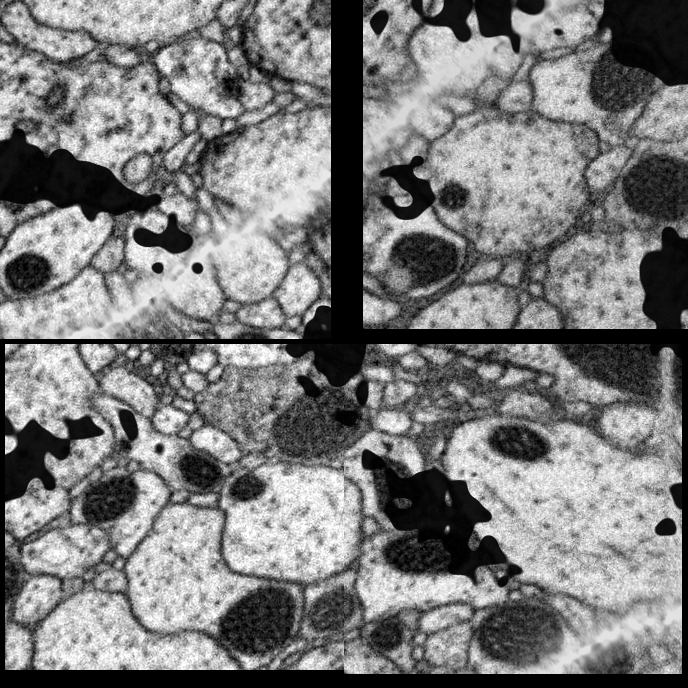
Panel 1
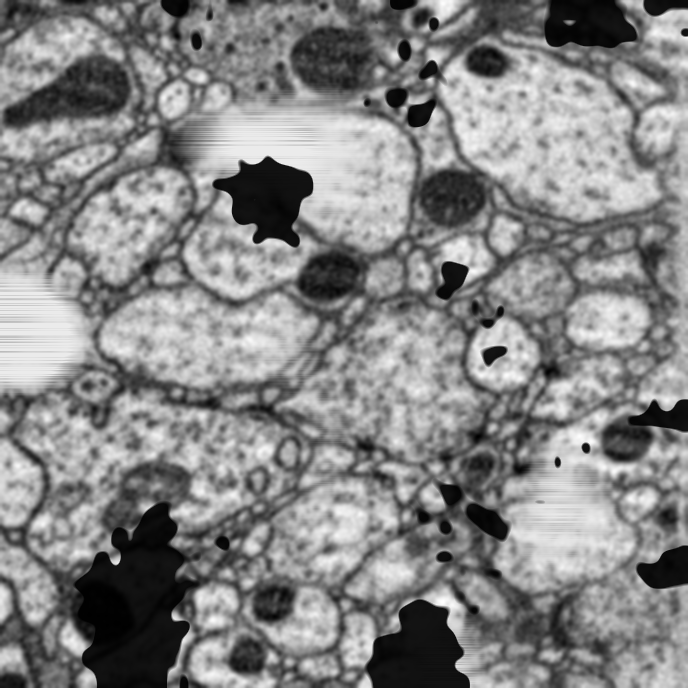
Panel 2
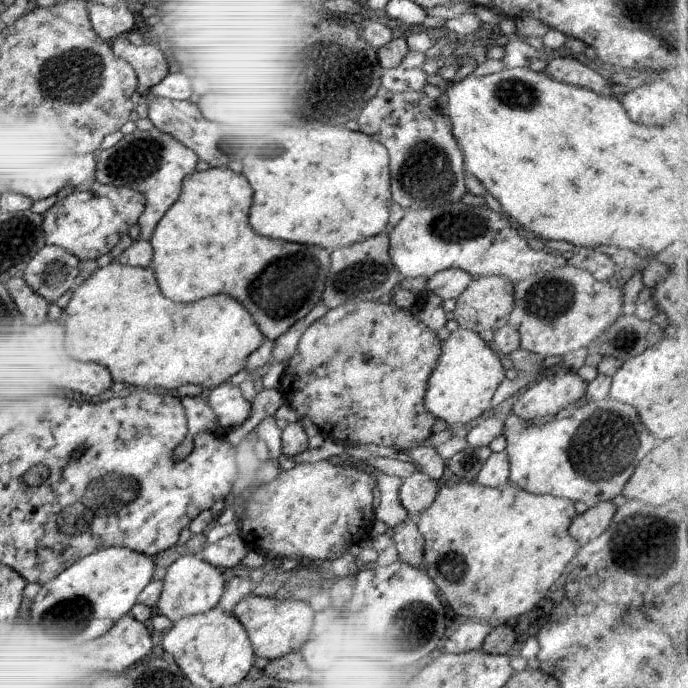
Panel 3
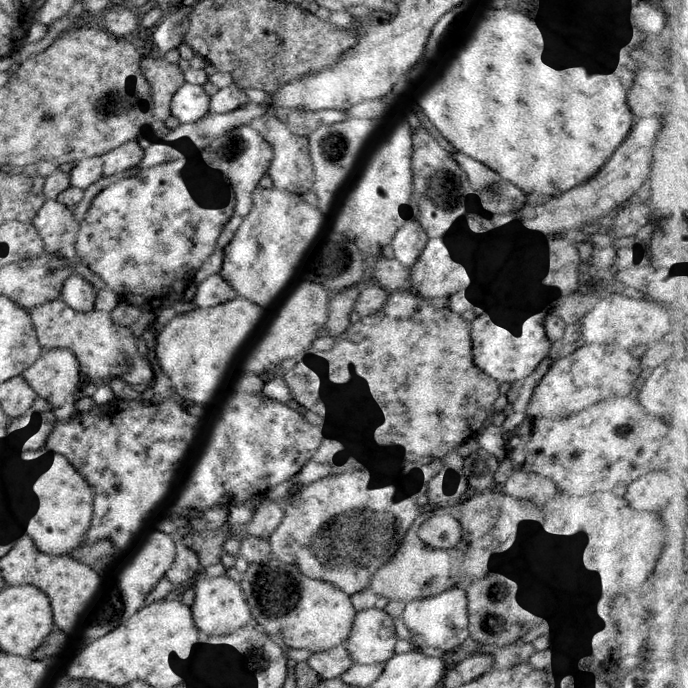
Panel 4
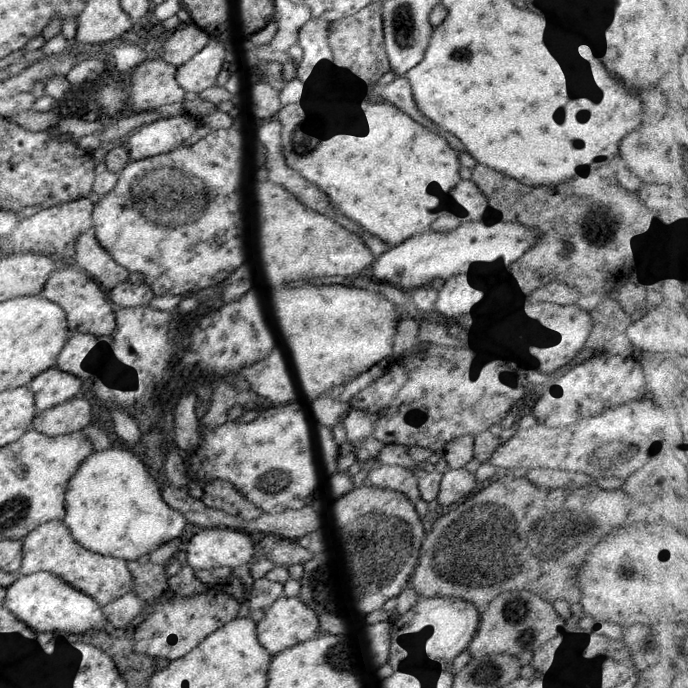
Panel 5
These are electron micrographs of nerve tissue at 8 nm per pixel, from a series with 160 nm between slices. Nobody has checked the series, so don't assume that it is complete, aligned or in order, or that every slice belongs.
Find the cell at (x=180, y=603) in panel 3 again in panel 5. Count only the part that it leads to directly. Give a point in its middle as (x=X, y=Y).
(x=288, y=623)

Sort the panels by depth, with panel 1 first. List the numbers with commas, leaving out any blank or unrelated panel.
1, 3, 2, 4, 5

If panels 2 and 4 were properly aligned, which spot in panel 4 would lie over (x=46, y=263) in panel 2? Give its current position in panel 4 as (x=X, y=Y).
(x=57, y=270)

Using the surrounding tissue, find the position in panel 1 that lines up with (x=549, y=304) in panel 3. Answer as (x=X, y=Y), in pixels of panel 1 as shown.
(x=534, y=641)

